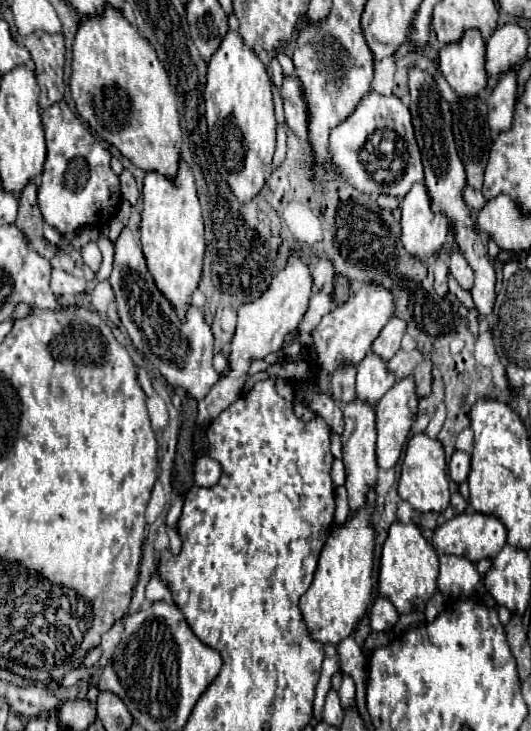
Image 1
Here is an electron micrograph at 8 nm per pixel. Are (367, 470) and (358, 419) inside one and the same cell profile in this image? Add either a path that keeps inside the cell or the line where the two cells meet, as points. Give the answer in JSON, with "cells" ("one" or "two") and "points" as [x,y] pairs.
{"cells":"one","points":[[362,461],[358,436]]}

